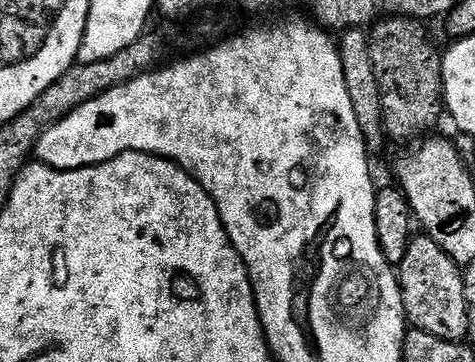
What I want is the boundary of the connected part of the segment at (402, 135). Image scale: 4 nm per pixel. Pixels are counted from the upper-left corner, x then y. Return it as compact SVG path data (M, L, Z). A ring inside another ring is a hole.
M386 16L369 27L370 55L372 72L376 72L376 84L380 84L380 104L382 105L382 124L387 139L398 142L422 140L444 114L442 97L442 54L426 39L421 21L401 16Z

